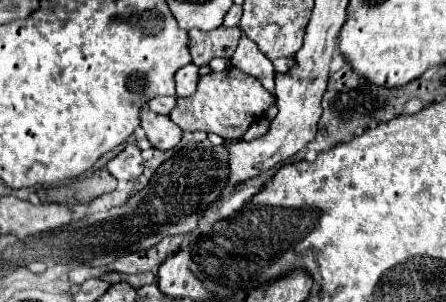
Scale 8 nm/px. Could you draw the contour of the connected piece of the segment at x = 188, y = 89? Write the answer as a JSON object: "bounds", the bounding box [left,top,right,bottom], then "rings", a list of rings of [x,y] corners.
{"bounds":[175,63,199,97],"rings":[[[193,63],[181,67],[175,73],[175,85],[177,85],[177,97],[187,97],[193,95],[197,89],[197,79],[199,79],[199,69],[193,67]]]}

